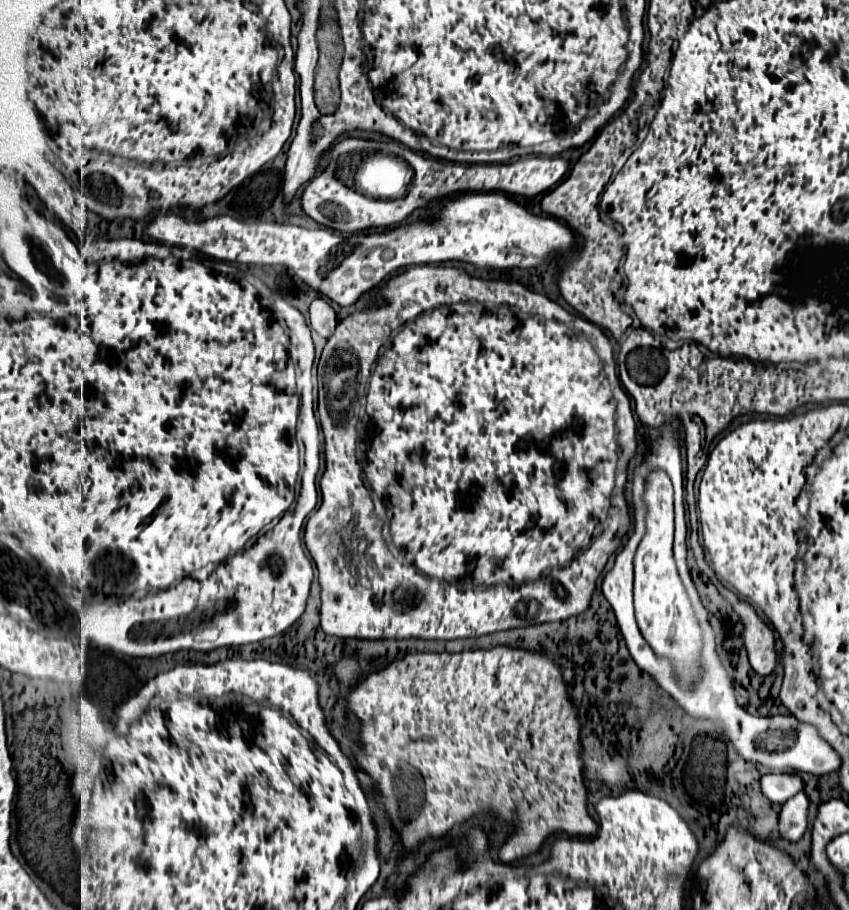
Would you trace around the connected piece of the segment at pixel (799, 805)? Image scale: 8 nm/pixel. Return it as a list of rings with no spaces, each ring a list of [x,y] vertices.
[[[798,792],[786,804],[782,804],[778,820],[780,836],[790,842],[800,840],[806,830],[806,818],[808,818],[808,798],[804,792]]]

